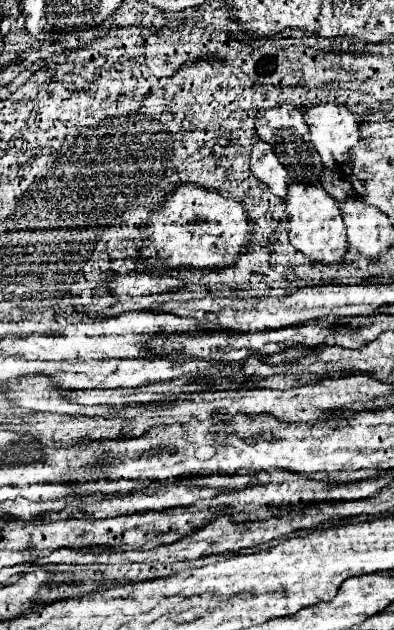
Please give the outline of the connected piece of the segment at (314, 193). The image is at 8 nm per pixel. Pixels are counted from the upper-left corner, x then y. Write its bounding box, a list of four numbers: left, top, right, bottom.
[286,184,348,264]

